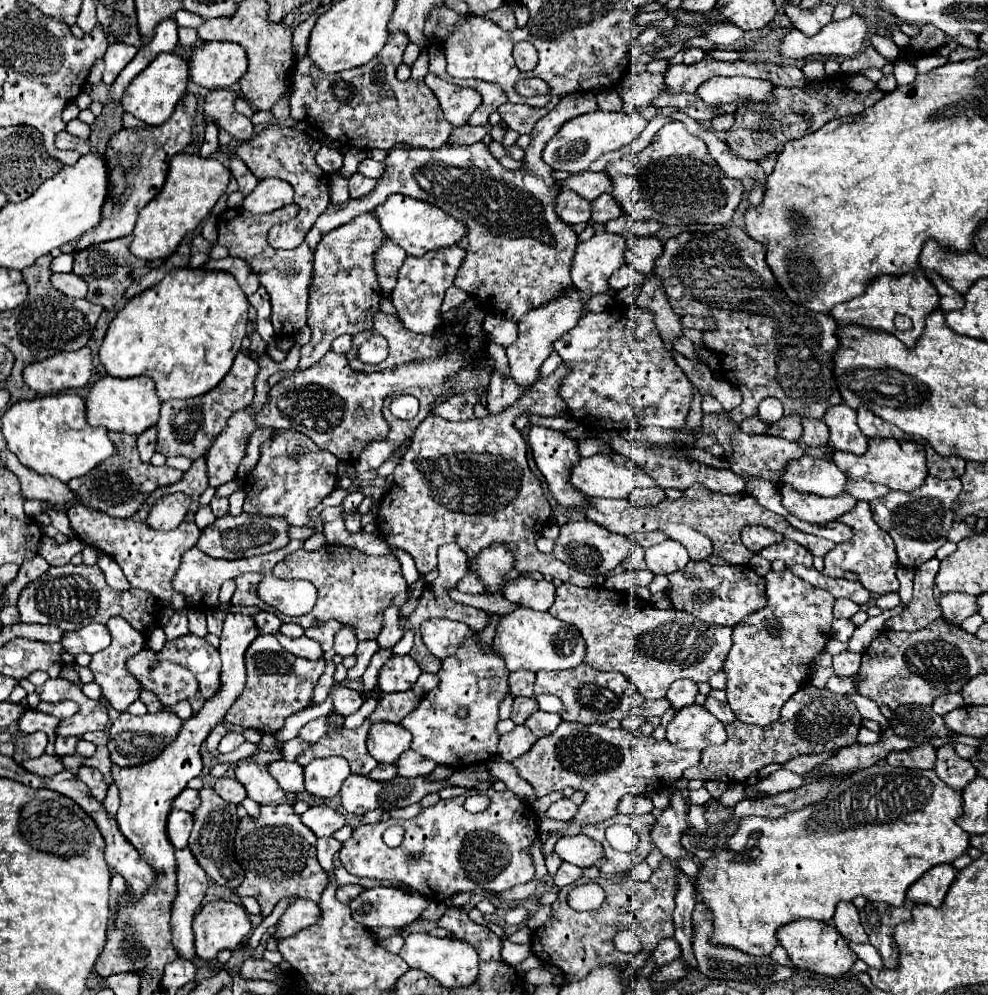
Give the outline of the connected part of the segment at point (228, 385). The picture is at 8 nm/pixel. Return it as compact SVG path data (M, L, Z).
M239 352L235 356L235 362L231 366L231 372L223 378L215 390L209 390L207 394L199 398L187 398L187 400L165 400L161 404L161 416L159 416L159 438L157 438L157 452L165 456L187 456L191 460L203 458L215 438L221 434L223 426L227 426L227 418L235 410L241 410L243 406L249 406L255 396L255 376L259 374L259 364L245 352Z

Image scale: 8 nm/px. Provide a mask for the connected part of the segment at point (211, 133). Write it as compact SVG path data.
M207 124L207 128L205 128L205 142L203 142L203 146L201 146L201 156L203 158L209 158L217 148L219 148L219 142L217 142L217 126L215 124Z

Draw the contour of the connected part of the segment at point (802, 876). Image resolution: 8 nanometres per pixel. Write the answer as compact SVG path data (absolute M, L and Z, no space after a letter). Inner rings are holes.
M887 762L869 766L865 770L855 772L851 778L847 778L847 782L843 782L843 786L839 786L839 790L835 790L835 794L829 794L823 802L815 804L815 806L805 806L803 810L797 810L795 814L785 814L783 818L777 820L769 820L769 818L761 818L761 838L757 842L759 848L759 856L753 858L751 862L737 862L733 860L733 856L729 856L723 850L713 850L715 856L703 862L703 868L699 870L695 888L701 892L701 900L711 908L713 912L713 922L715 922L715 934L713 934L713 942L715 944L725 944L725 946L733 946L737 950L743 950L747 954L755 954L755 956L765 956L769 954L775 946L777 946L777 938L775 932L777 928L781 928L783 924L789 924L793 920L801 920L801 918L813 918L813 920L821 920L827 922L833 918L835 906L839 900L853 900L855 896L865 896L867 900L881 900L887 902L891 906L901 906L905 902L905 894L909 890L911 884L915 884L929 868L943 864L943 862L953 862L955 858L959 858L961 854L967 852L969 848L969 840L971 834L963 832L963 828L957 824L957 818L963 816L963 796L957 790L951 790L951 786L943 784L935 770L909 770L909 768L895 768L895 766L887 766Z

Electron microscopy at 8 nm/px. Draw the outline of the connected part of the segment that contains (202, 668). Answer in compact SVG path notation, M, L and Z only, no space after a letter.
M185 634L167 640L163 650L157 652L157 660L169 660L191 670L199 682L199 692L203 698L211 698L211 694L219 688L219 652L205 638Z

